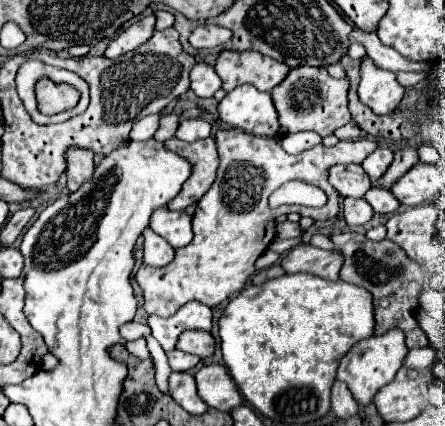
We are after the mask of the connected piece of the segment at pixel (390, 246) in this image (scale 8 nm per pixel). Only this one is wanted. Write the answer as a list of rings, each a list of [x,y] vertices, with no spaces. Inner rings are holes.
[[[343,232],[337,236],[331,236],[331,242],[345,258],[341,268],[341,280],[349,284],[359,284],[373,294],[375,322],[377,322],[375,334],[381,336],[391,328],[399,328],[405,334],[407,348],[427,346],[429,340],[413,316],[415,308],[419,306],[419,294],[423,290],[421,266],[415,260],[411,260],[405,252],[401,252],[401,248],[391,240],[371,242],[365,238],[365,234]]]

